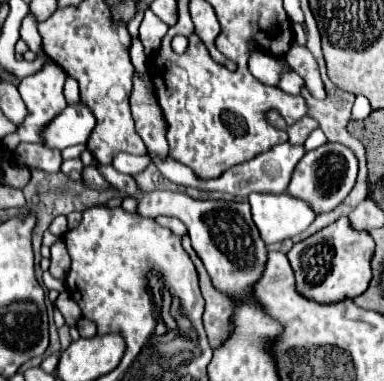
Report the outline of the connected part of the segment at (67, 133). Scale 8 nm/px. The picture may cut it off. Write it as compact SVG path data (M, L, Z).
M80 103L68 105L48 127L42 131L42 143L48 149L64 149L72 145L82 145L88 141L90 131L94 129L94 115Z

